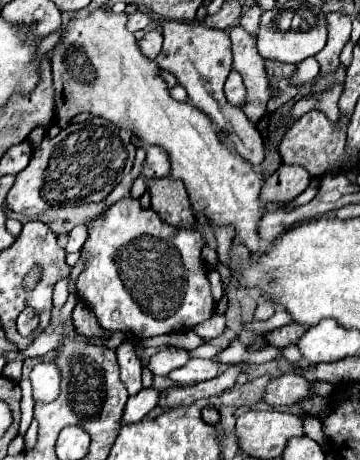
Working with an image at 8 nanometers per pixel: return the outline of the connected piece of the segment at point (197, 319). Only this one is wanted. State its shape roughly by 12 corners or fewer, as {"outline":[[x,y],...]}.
{"outline":[[123,198],[89,222],[77,294],[107,332],[215,314],[197,228]]}

